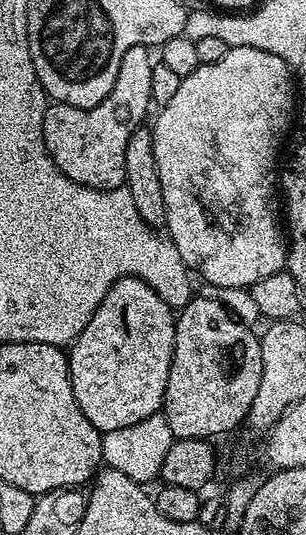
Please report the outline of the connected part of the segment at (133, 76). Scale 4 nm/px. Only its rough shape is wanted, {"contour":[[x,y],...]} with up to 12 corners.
{"contour":[[144,44],[99,106],[50,103],[49,156],[88,188],[125,183],[127,141],[153,104]]}

